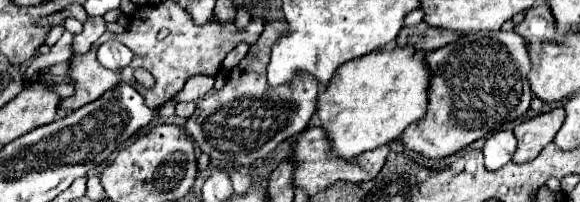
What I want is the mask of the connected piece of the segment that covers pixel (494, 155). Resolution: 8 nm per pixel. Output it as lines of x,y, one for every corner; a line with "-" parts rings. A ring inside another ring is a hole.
504,130
504,132
496,132
492,134
484,148
482,148
482,154
484,154
484,166
494,172
498,168
502,168
504,164
508,164
512,160
516,152
516,138
510,130

